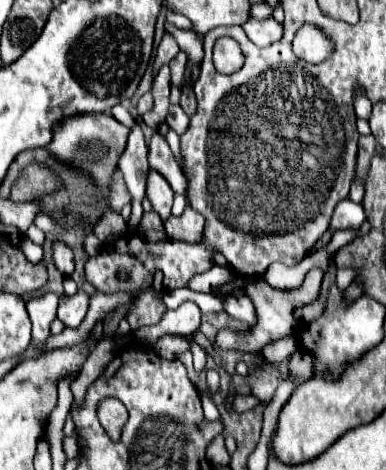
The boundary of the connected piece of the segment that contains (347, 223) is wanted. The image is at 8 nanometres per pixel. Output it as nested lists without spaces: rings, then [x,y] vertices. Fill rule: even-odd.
[[[343,199],[335,211],[333,211],[333,217],[331,217],[331,223],[329,223],[329,231],[345,231],[345,229],[359,229],[365,221],[365,211],[363,211],[363,205],[361,203],[353,203],[351,199]]]

